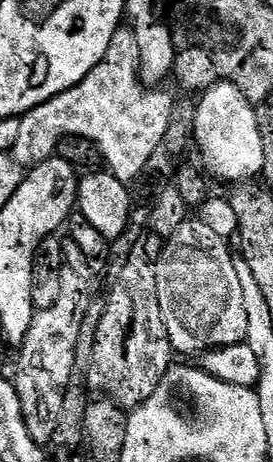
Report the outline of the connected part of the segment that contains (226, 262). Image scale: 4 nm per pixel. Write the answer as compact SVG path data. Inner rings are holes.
M188 218L176 233L166 240L166 247L160 253L160 264L158 270L158 298L162 302L162 314L166 318L166 330L170 334L170 342L177 353L198 352L204 354L209 349L228 347L231 344L242 344L248 339L248 311L246 310L245 295L242 290L242 278L236 265L237 257L232 256L228 249L229 241L223 236L219 236L203 218Z

